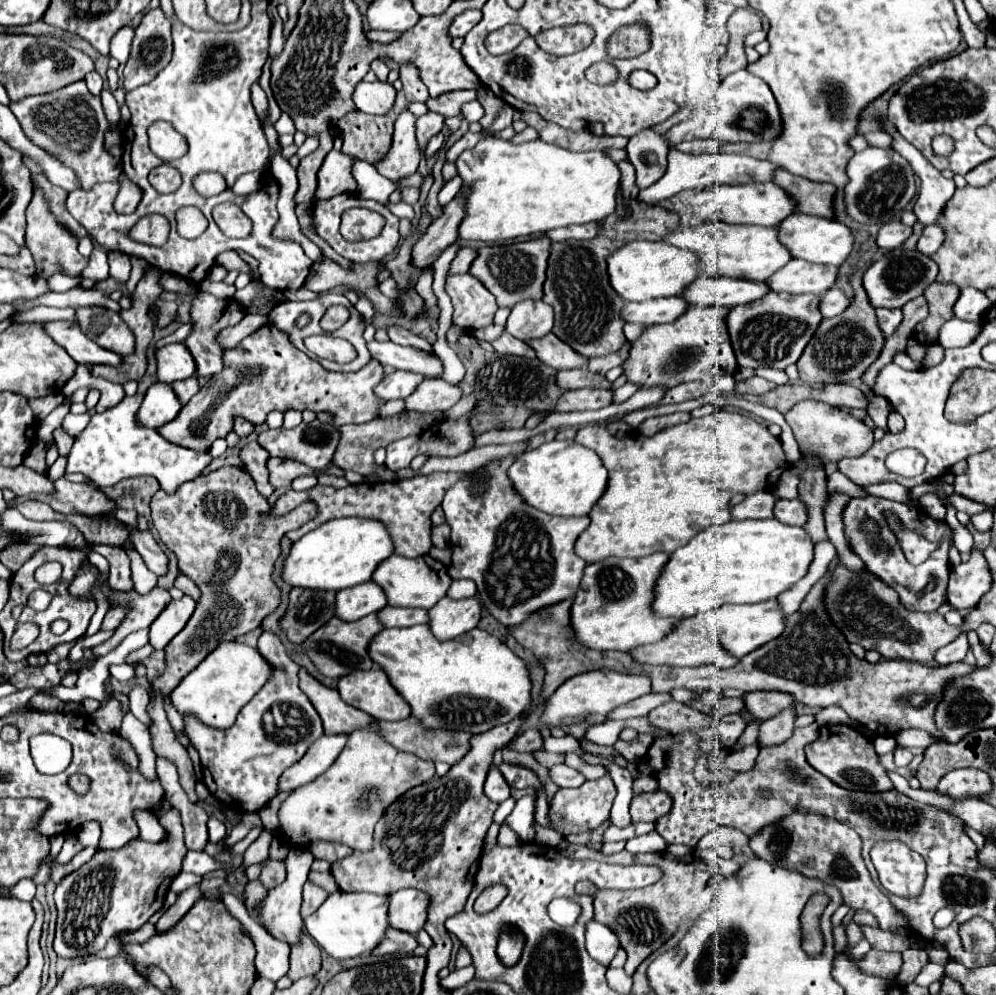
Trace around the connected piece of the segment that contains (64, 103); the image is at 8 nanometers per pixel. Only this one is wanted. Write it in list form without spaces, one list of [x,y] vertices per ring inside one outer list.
[[[75,81],[75,85],[61,87],[47,95],[27,97],[9,107],[19,119],[25,135],[33,139],[35,145],[53,151],[63,165],[75,169],[83,189],[91,189],[95,183],[115,181],[119,171],[123,171],[121,159],[103,149],[103,135],[109,129],[109,123],[103,115],[101,97],[91,95],[85,81]]]

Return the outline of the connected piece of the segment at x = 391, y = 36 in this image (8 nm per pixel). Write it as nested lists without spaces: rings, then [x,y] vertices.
[[[369,31],[369,33],[367,33],[367,37],[373,39],[373,41],[377,41],[377,43],[391,43],[391,41],[395,41],[399,35],[401,35],[401,33],[395,33],[395,31]]]

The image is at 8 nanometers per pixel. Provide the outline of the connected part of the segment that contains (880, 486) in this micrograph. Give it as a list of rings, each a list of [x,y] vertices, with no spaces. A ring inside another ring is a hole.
[[[884,482],[863,487],[869,495],[889,499],[892,501],[907,503],[913,502],[909,495],[910,489],[897,482]]]

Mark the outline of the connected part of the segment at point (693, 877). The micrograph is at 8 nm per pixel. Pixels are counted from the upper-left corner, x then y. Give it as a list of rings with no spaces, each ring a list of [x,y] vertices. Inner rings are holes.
[[[695,848],[689,855],[682,857],[673,857],[671,853],[663,851],[661,863],[655,863],[663,869],[663,877],[649,887],[635,891],[613,891],[613,889],[599,891],[591,883],[581,883],[575,887],[577,893],[591,893],[595,897],[595,921],[611,927],[611,931],[619,937],[621,947],[627,951],[627,963],[625,963],[627,975],[633,975],[635,969],[679,928],[689,931],[697,921],[697,917],[711,907],[711,903],[715,901],[714,894],[704,894],[704,902],[696,899],[697,895],[707,887],[709,879],[707,864],[714,867],[714,860],[701,861]]]

